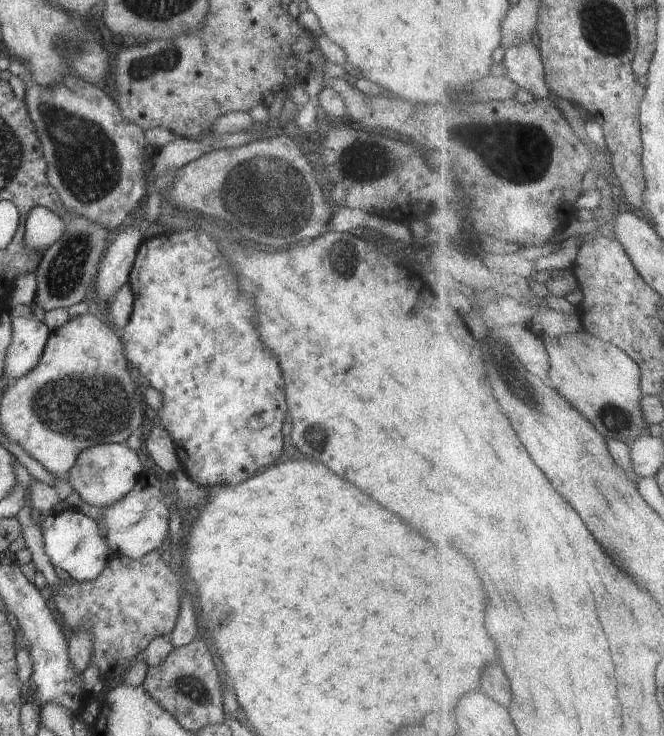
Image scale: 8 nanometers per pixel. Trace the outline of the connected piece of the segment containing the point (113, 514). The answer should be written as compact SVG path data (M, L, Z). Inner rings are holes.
M143 474L124 498L102 511L103 516L100 516L100 521L96 520L96 524L102 530L103 523L106 522L105 539L111 552L122 554L130 560L140 560L153 550L158 550L168 536L168 507L164 504L164 494L160 489L160 482L152 482L148 474Z

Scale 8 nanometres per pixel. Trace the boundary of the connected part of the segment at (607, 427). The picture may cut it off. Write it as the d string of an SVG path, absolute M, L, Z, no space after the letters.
M594 334L576 337L545 335L543 341L550 354L554 384L580 412L588 414L607 439L616 438L632 446L637 438L646 434L648 423L642 412L643 374L639 362L622 348L604 342Z

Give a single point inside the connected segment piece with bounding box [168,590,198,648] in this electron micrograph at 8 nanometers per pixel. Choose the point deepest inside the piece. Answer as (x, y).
(186, 628)

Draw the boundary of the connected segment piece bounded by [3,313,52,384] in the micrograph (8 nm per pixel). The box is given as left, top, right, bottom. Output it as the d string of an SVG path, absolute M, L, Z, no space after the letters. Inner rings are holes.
M34 313L30 317L15 317L11 320L12 340L4 360L4 376L8 376L9 384L28 374L46 346L52 332L48 326L38 320Z

